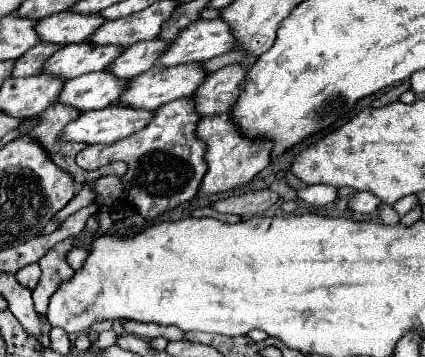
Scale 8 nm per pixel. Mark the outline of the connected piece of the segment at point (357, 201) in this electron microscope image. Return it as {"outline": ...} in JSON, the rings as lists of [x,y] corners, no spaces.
{"outline":[[[355,192],[355,196],[349,200],[349,208],[361,214],[371,214],[373,210],[377,210],[379,204],[381,204],[381,198],[375,196],[373,192]]]}

